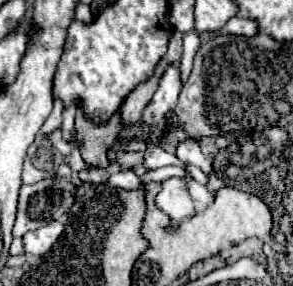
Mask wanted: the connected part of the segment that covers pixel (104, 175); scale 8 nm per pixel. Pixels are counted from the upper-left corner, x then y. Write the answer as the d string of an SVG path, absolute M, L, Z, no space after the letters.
M117 163L111 164L107 169L91 169L87 171L81 171L78 176L82 181L90 181L93 183L105 182L110 175L126 172L127 169L122 169L122 166Z

